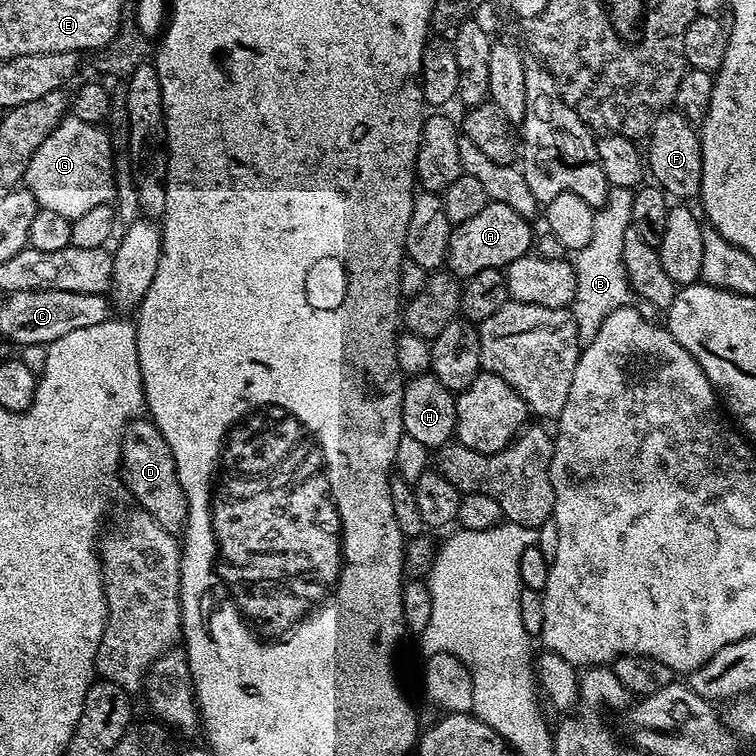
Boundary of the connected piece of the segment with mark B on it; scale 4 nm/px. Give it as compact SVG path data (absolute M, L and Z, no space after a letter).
M611 187L603 206L593 213L586 244L573 257L575 294L570 311L575 319L581 347L594 340L602 322L614 310L627 307L631 303L632 291L625 276L625 264L621 260L626 230L631 227L632 208L633 189Z

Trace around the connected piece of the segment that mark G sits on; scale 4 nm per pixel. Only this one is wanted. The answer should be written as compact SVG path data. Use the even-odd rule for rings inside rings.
M69 115L38 146L24 180L40 208L54 210L54 214L73 221L94 210L94 206L113 199L116 176L112 173L112 144L104 130L99 124L82 122L77 116Z

